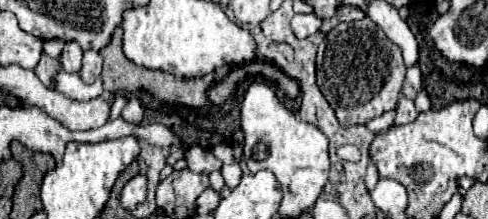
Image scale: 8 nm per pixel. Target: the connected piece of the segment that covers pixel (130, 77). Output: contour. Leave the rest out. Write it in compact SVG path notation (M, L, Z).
M121 27L115 29L113 33L113 39L107 47L103 47L99 53L103 57L103 73L101 73L101 79L103 79L103 87L105 91L109 93L117 93L117 91L137 91L137 89L145 89L149 91L153 97L165 101L165 103L179 103L179 105L187 105L187 107L193 107L193 109L199 109L205 105L207 101L207 89L213 85L213 75L205 75L205 77L197 77L197 79L177 79L175 75L169 75L169 73L163 73L163 71L151 71L151 69L145 69L145 67L137 67L135 63L131 63L125 55L123 55L123 49L121 49L121 43L123 41L123 31Z

